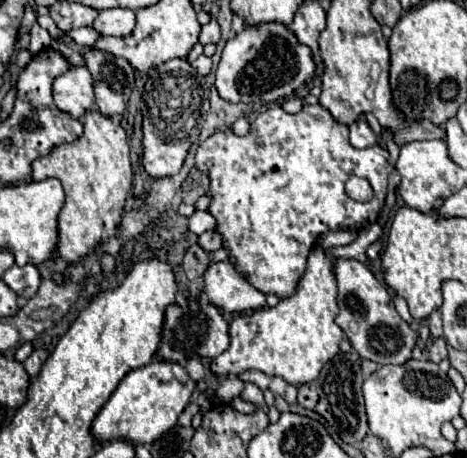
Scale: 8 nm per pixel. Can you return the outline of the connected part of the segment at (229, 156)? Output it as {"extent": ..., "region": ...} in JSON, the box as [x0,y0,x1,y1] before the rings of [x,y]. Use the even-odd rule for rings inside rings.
{"extent":[195,105,393,299],"region":[[[281,105],[269,107],[259,113],[245,137],[237,137],[229,129],[217,131],[199,145],[195,167],[211,177],[209,211],[217,219],[215,231],[221,233],[223,247],[229,249],[229,259],[251,281],[251,285],[265,295],[275,293],[279,299],[289,297],[295,291],[295,285],[307,267],[309,251],[321,233],[335,229],[363,231],[377,221],[387,195],[387,177],[393,171],[387,149],[381,145],[355,149],[349,143],[347,127],[337,123],[321,105],[303,105],[303,109],[295,115],[285,113]],[[351,173],[371,181],[375,191],[371,201],[359,203],[347,197],[345,181]]]}

